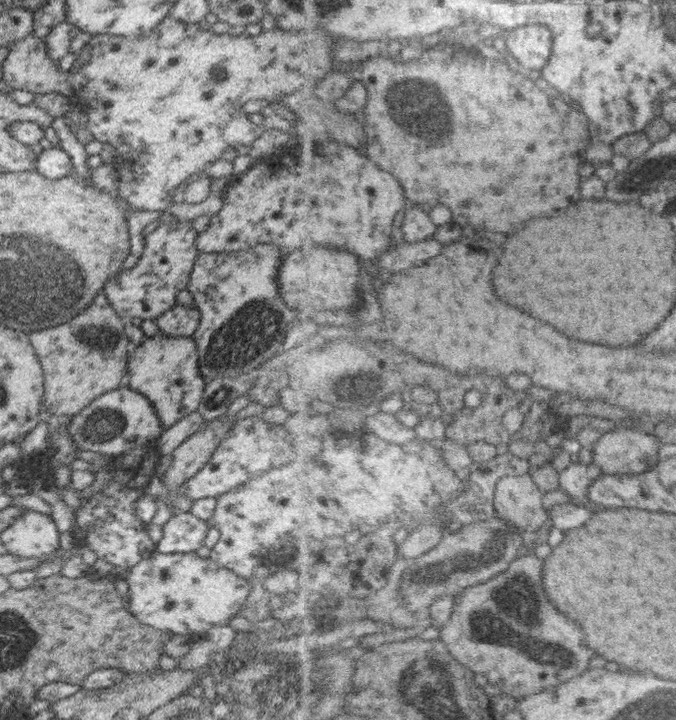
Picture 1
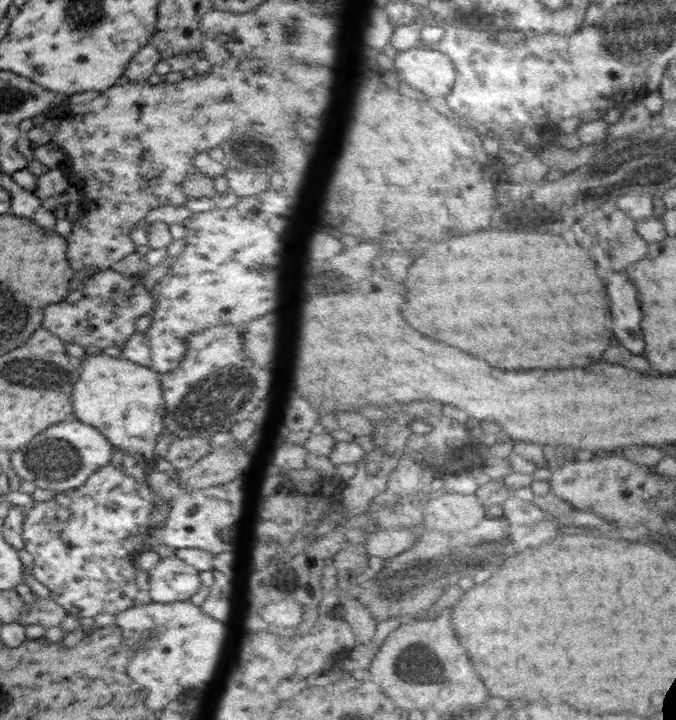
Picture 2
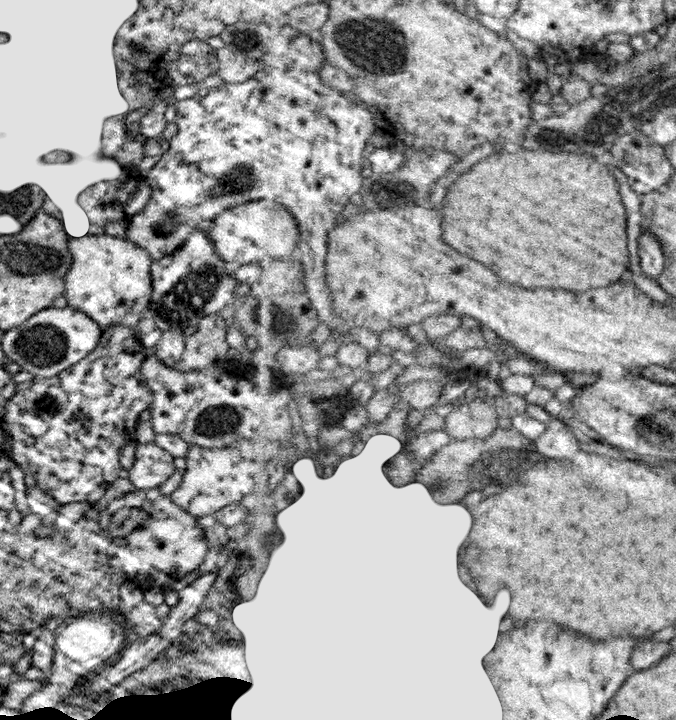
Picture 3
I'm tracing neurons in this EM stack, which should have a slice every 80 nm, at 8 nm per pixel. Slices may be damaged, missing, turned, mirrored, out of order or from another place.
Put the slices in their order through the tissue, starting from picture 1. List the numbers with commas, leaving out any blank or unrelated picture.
1, 2, 3

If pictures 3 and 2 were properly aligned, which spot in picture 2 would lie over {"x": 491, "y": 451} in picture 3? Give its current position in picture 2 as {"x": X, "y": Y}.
{"x": 477, "y": 536}

